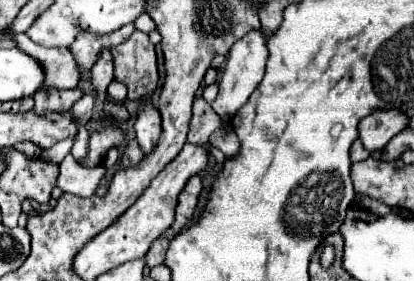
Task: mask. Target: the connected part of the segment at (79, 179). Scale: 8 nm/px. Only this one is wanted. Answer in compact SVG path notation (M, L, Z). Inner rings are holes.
M68 154L66 159L60 163L60 175L58 175L56 187L60 187L66 193L74 193L78 197L92 197L104 173L106 173L104 165L86 169L78 165L76 159Z

